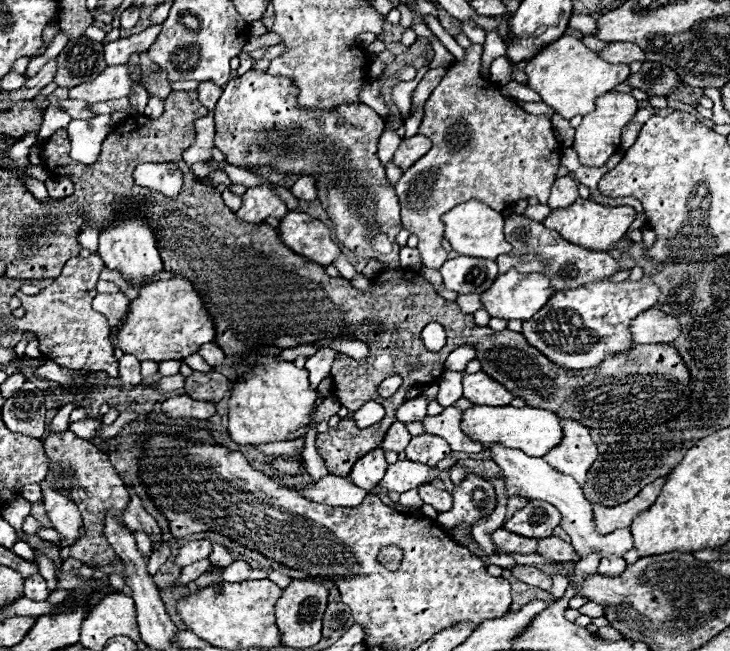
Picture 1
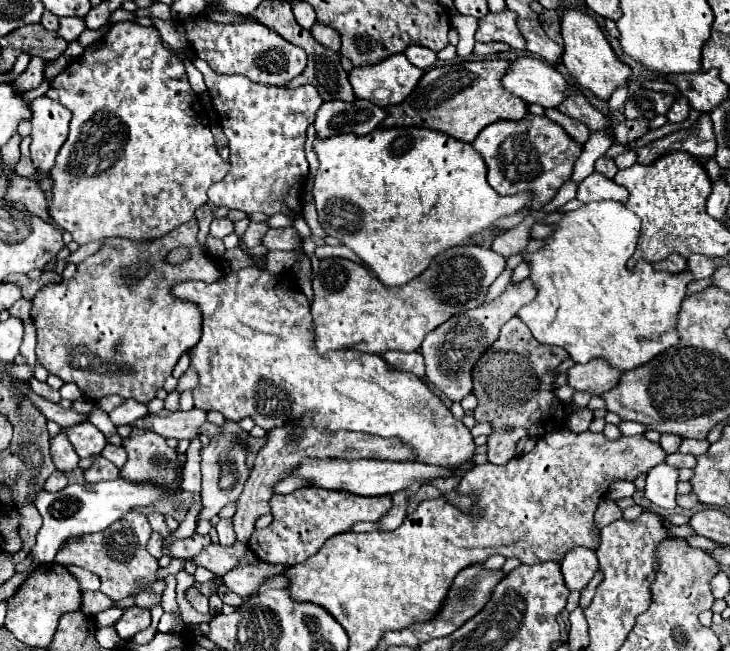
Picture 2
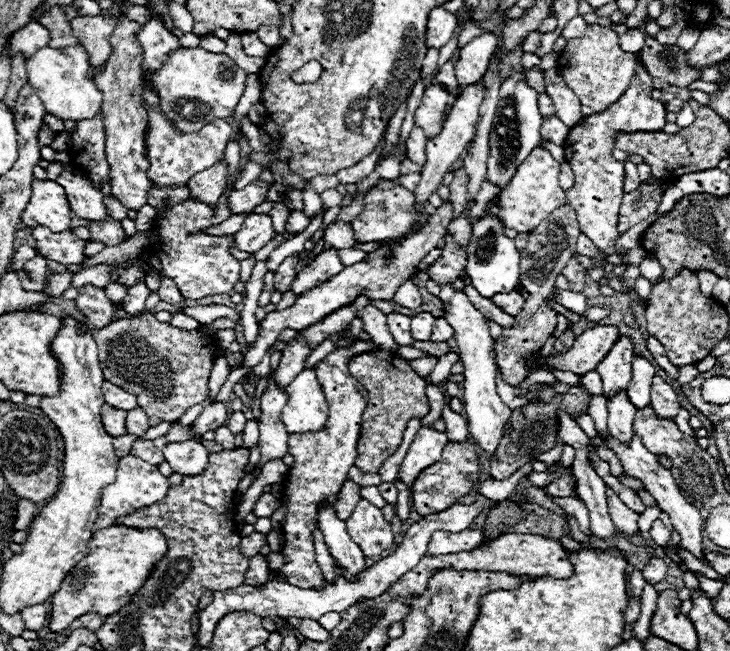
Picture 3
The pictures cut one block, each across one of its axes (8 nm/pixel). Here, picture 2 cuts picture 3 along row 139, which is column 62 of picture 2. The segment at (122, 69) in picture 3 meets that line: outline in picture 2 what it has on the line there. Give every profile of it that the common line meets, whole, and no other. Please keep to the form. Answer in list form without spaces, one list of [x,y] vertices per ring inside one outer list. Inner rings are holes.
[[[40,96],[32,100],[32,144],[30,158],[40,172],[50,172],[58,150],[68,138],[70,110],[60,102]]]

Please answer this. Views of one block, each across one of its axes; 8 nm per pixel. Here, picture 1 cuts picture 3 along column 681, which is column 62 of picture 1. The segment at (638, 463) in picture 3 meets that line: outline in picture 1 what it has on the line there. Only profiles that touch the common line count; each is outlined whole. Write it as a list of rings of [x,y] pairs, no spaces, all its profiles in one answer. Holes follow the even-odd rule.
[[[42,482],[42,492],[44,492],[44,506],[46,506],[46,512],[50,516],[52,528],[58,530],[60,536],[64,538],[62,542],[58,542],[58,546],[64,548],[76,540],[82,516],[76,508],[74,500],[70,500],[60,490],[50,488],[48,482]]]

